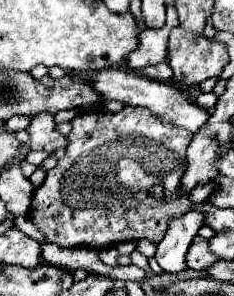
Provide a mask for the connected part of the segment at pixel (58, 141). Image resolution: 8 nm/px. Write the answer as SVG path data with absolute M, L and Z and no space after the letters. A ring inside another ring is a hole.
M49 113L35 115L25 131L29 133L29 149L31 151L43 149L43 151L53 153L55 149L61 149L67 145L67 137L61 137L55 131L55 121L53 121L53 115L49 115Z

